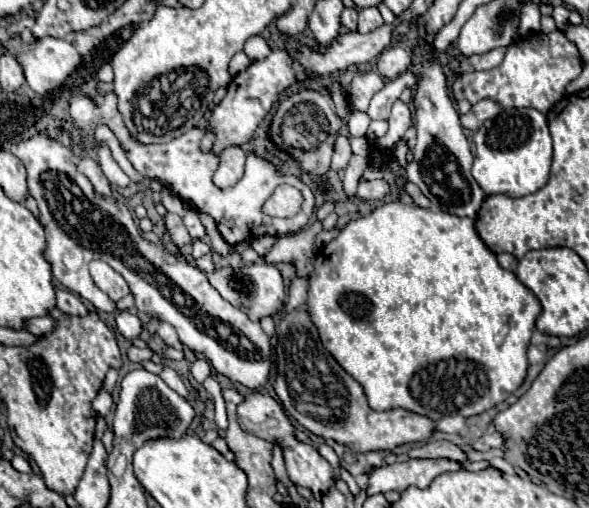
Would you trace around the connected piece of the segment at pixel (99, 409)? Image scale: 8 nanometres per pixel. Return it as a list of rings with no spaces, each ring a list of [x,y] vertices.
[[[96,397],[94,401],[92,401],[92,407],[94,407],[94,411],[100,415],[100,417],[106,417],[110,411],[112,411],[112,397]]]

